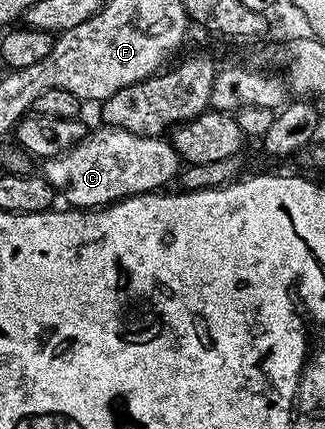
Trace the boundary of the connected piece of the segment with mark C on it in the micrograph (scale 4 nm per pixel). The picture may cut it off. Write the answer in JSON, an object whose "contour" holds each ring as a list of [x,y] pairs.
{"contour":[[[98,125],[91,135],[83,134],[72,150],[45,160],[40,171],[71,208],[101,209],[131,195],[161,192],[165,183],[177,180],[183,163],[169,138],[144,137],[128,133],[128,129]]]}

